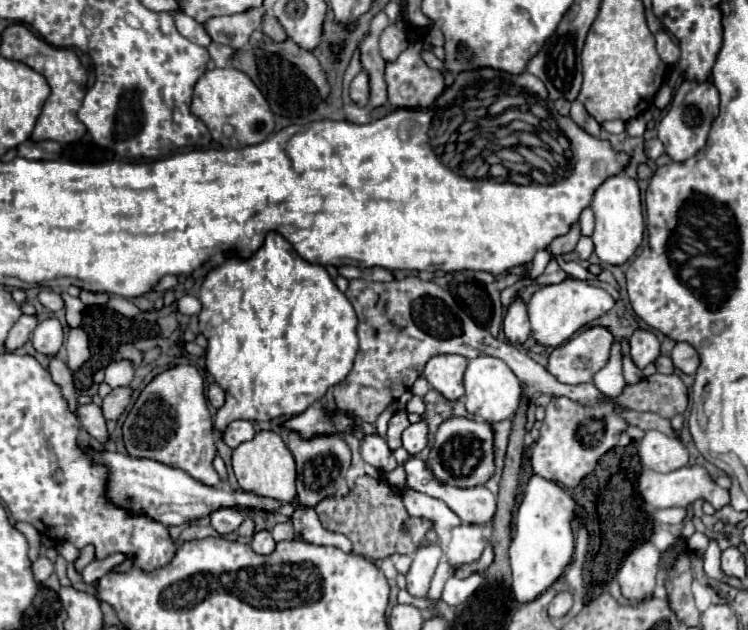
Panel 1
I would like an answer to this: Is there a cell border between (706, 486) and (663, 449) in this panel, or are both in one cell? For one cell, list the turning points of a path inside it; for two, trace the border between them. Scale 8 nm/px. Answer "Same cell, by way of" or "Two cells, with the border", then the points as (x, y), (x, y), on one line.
Two cells, with the border (643, 470), (652, 470), (664, 474), (669, 473), (670, 471), (675, 471), (676, 469), (681, 469), (682, 467), (688, 466), (689, 464)

